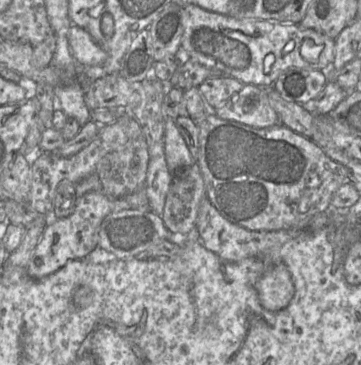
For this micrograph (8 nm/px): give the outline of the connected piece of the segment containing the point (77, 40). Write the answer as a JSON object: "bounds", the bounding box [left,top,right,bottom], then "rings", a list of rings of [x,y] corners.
{"bounds":[68,24,107,68],"rings":[[[73,24],[68,32],[68,43],[72,56],[80,68],[103,66],[107,53],[83,28]]]}

